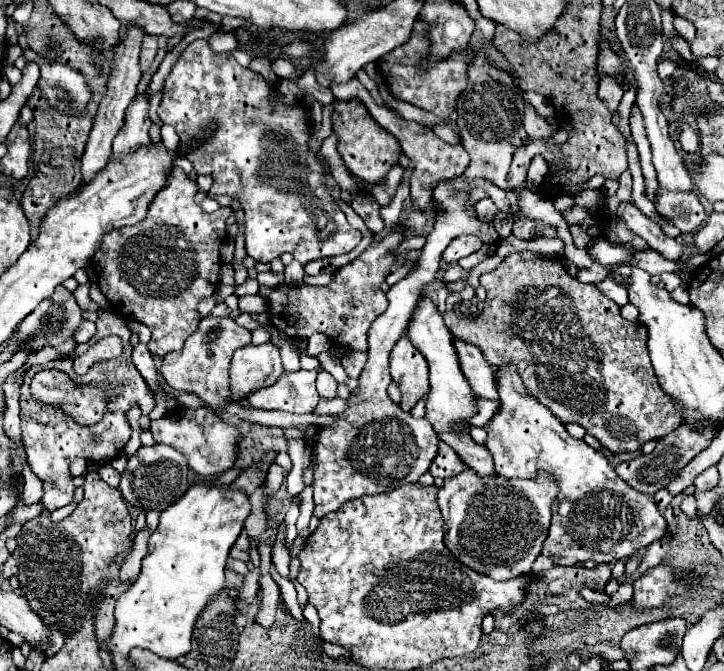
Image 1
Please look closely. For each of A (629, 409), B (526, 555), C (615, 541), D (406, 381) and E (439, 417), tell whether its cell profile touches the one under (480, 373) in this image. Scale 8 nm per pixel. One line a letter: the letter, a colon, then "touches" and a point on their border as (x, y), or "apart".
A: touches (476, 347)
B: apart
C: touches (495, 384)
D: apart
E: touches (460, 368)

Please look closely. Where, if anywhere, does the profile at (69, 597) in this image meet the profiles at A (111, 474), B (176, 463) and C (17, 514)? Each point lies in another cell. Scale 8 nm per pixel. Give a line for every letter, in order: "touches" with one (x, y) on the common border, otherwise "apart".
A: touches (105, 481)
B: touches (121, 495)
C: touches (31, 519)

